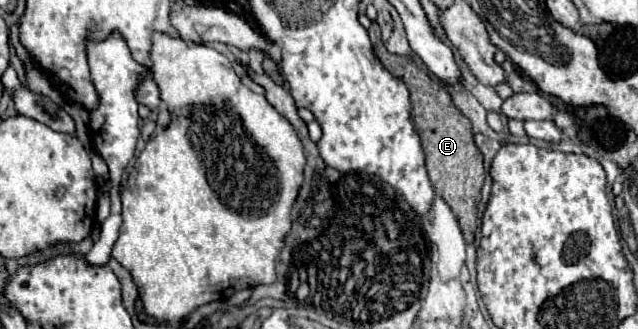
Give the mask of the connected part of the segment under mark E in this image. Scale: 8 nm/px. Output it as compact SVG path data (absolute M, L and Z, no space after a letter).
M371 22L369 26L369 38L373 42L373 52L377 54L379 61L393 76L405 82L409 94L411 94L411 118L413 126L421 138L425 156L427 156L427 170L431 184L435 188L435 194L443 198L455 218L459 220L461 232L465 242L473 242L475 238L475 228L477 228L477 202L481 198L481 188L483 188L483 156L479 148L473 142L473 132L471 132L471 122L461 114L461 110L451 102L451 94L441 88L429 74L427 70L419 68L417 62L411 58L403 58L397 54L389 54L381 42L381 31L377 22Z

